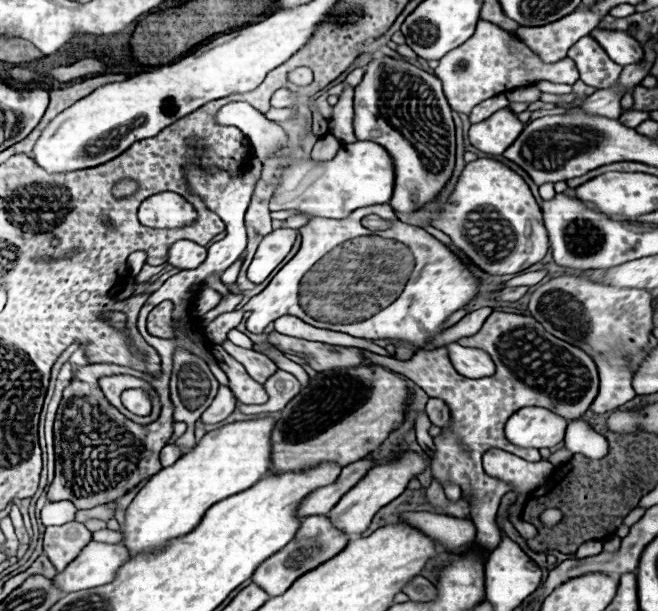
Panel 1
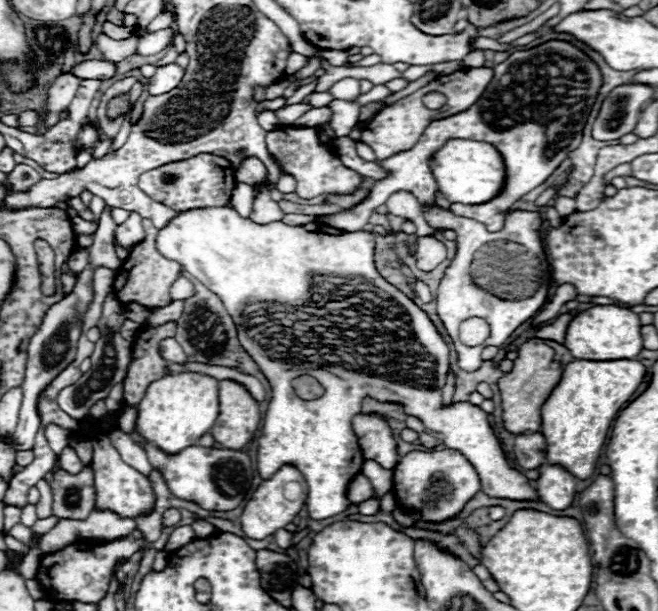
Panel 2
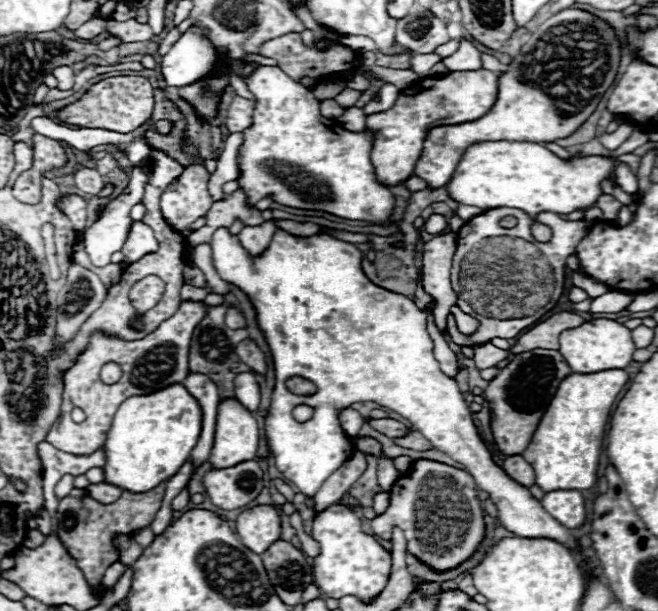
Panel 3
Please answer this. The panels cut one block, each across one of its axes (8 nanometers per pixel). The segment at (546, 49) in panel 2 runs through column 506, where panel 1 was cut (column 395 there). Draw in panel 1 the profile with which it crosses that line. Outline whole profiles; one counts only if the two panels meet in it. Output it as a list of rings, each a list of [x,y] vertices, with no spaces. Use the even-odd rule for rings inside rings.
[[[390,56],[374,58],[364,72],[362,82],[354,88],[354,134],[358,140],[372,140],[386,148],[394,162],[394,194],[390,206],[394,212],[414,212],[422,208],[426,202],[434,200],[434,196],[444,188],[454,170],[454,122],[452,110],[442,94],[442,82],[412,66],[406,60],[396,60]]]

